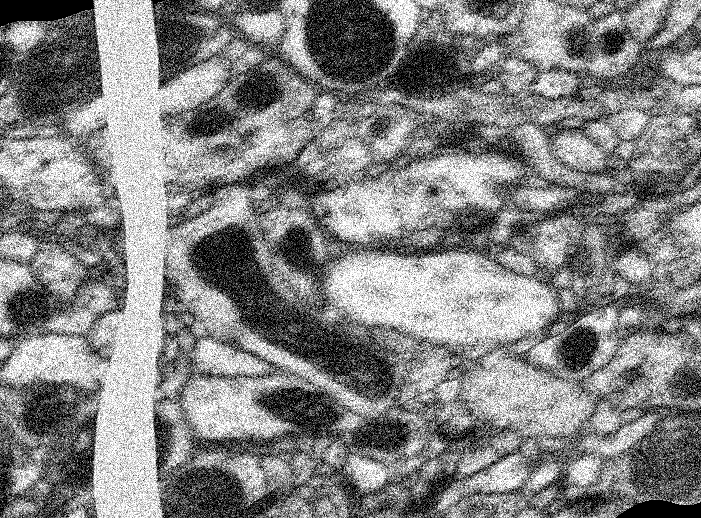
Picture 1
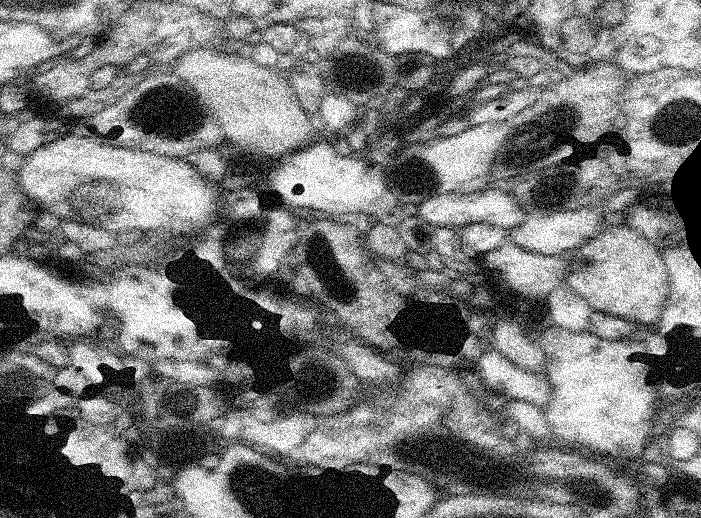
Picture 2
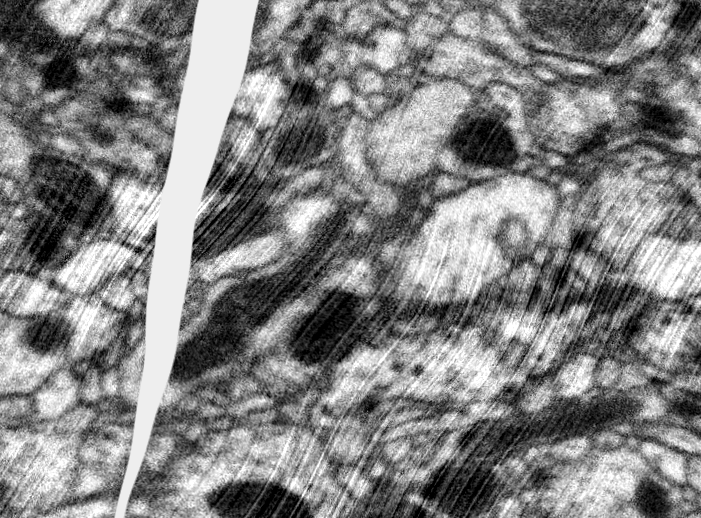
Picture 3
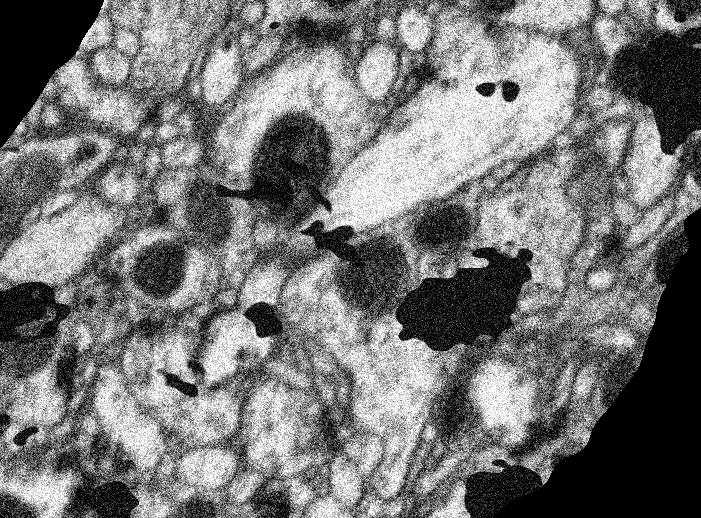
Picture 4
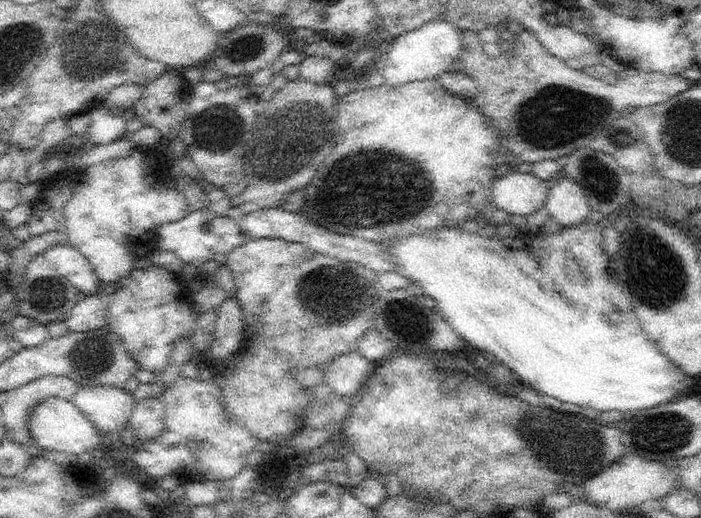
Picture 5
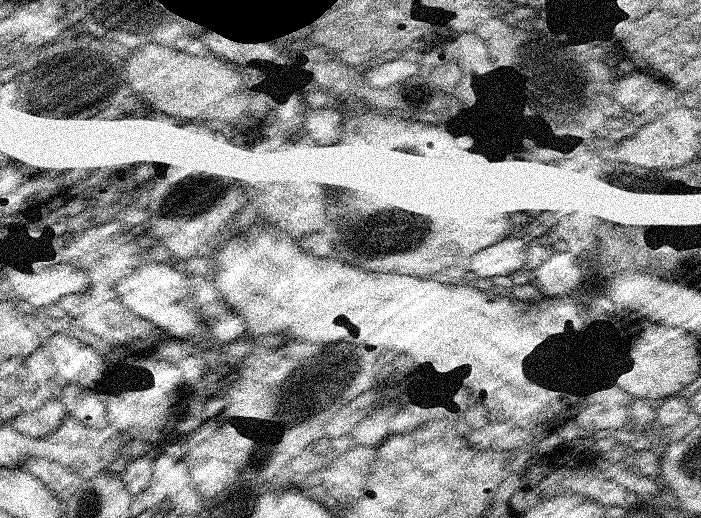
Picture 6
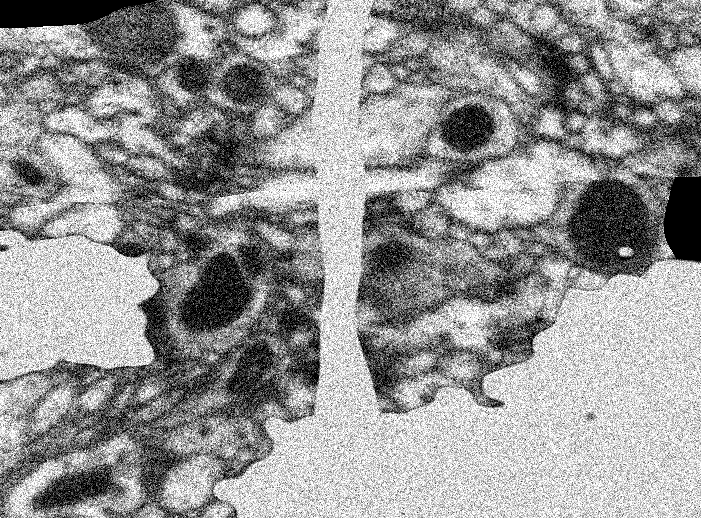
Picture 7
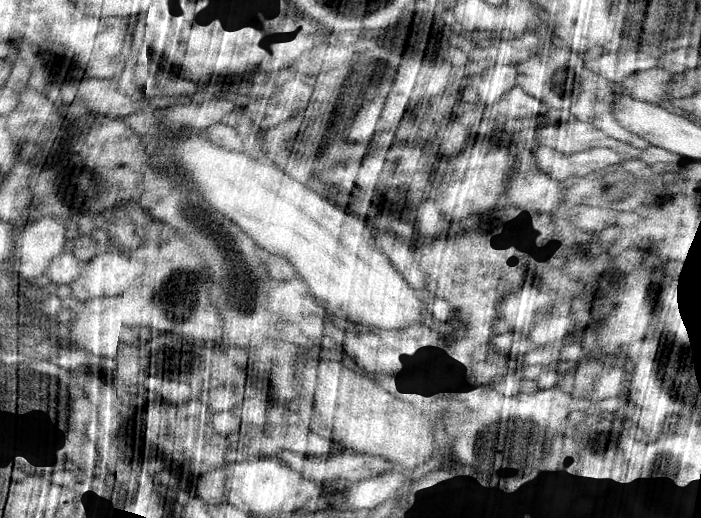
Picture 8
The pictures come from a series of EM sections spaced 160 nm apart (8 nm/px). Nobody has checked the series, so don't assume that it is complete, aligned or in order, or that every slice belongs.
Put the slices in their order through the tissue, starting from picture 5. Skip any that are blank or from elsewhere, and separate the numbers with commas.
5, 4, 6, 8, 1, 3, 2, 7

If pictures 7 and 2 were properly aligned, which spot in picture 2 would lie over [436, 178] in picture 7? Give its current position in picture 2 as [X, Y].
[225, 172]

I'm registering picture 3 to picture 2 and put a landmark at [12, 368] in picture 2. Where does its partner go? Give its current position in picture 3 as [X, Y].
[644, 380]

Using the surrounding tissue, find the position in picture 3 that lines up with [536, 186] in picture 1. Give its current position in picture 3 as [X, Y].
[549, 343]

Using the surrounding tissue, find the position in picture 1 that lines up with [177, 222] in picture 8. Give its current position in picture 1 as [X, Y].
[264, 337]

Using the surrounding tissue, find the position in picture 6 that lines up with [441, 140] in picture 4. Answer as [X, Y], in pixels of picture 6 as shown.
[480, 334]

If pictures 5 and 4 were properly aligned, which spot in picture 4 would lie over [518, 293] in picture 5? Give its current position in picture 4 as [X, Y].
[454, 117]

